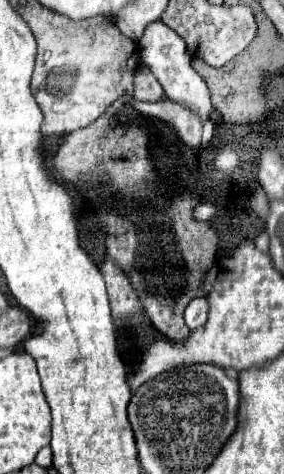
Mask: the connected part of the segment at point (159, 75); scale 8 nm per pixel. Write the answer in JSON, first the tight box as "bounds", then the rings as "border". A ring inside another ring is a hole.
{"bounds":[140,20,212,122],"border":[[[156,20],[150,26],[146,26],[142,38],[140,38],[140,54],[142,54],[142,62],[150,68],[150,72],[156,76],[156,80],[160,82],[164,96],[184,108],[188,108],[190,112],[194,112],[202,122],[210,120],[212,114],[212,104],[210,104],[210,94],[208,94],[208,86],[206,82],[196,74],[196,70],[192,68],[192,56],[186,50],[186,44],[182,42],[182,38],[178,38],[178,34],[174,34],[174,30],[170,30],[164,22]]]}

